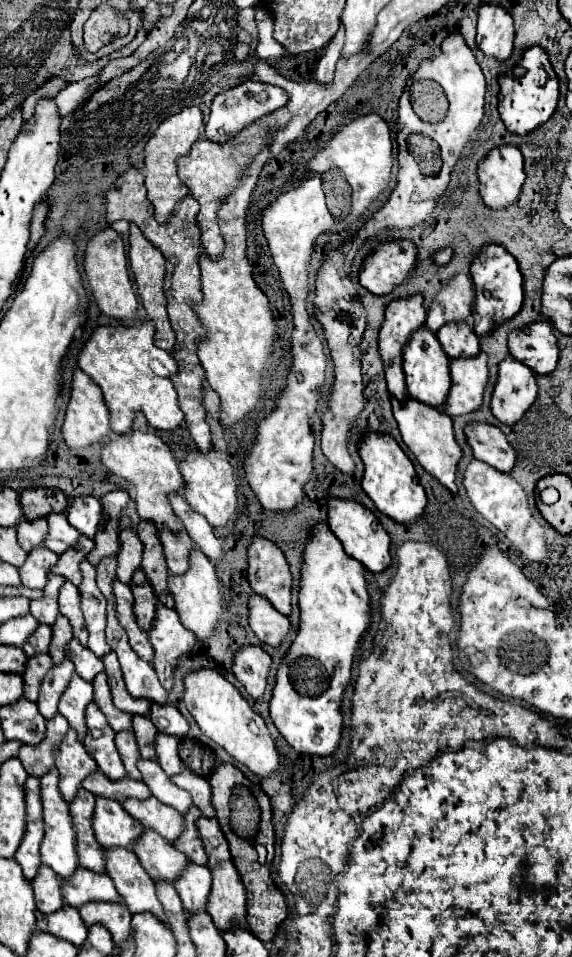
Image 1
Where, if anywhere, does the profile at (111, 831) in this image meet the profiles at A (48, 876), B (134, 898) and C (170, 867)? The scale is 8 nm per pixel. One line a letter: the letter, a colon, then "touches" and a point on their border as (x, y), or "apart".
A: apart
B: touches (119, 847)
C: touches (138, 839)

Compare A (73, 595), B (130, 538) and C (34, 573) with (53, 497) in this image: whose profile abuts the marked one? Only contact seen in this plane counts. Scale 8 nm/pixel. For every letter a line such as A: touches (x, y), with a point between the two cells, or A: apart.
A: apart
B: apart
C: apart

